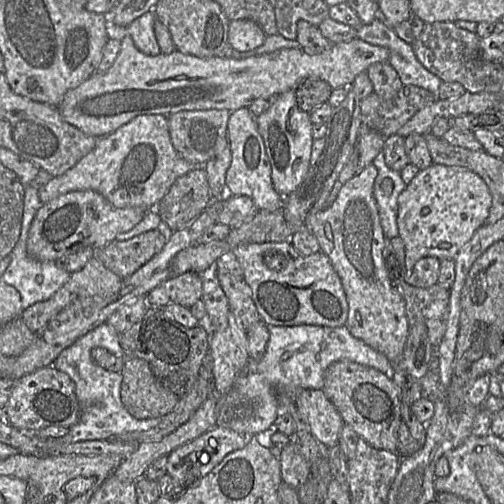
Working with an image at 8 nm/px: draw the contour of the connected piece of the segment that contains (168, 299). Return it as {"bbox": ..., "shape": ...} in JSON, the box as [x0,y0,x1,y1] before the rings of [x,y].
{"bbox":[146,272,203,308],"shape":[[[185,272],[170,276],[146,295],[150,307],[163,308],[168,304],[178,304],[190,308],[201,299],[203,277],[195,272]]]}

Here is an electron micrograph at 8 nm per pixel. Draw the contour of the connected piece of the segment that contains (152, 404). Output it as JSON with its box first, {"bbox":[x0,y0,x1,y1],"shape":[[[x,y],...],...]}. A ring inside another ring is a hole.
{"bbox":[121,356,179,418],"shape":[[[125,356],[121,374],[121,401],[134,418],[162,418],[178,404],[179,397],[156,378],[145,360]]]}

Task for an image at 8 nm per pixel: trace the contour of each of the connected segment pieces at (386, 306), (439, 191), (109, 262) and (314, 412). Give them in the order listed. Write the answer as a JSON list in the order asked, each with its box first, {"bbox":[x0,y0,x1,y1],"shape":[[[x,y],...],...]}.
[{"bbox":[304,163,410,365],"shape":[[[372,163],[360,170],[341,187],[337,198],[331,205],[307,216],[304,228],[317,238],[320,251],[330,259],[334,270],[340,277],[349,306],[346,328],[354,337],[385,355],[394,365],[403,354],[410,326],[406,317],[405,300],[393,286],[383,259],[387,239],[380,223],[378,206],[373,195],[377,175],[378,170]]]},{"bbox":[398,163,492,276],"shape":[[[432,163],[420,170],[398,197],[398,236],[405,245],[406,276],[411,274],[413,266],[421,258],[454,260],[474,233],[487,222],[491,203],[492,196],[484,180],[468,169]]]},{"bbox":[93,229,167,279],"shape":[[[158,229],[146,231],[131,239],[114,240],[98,250],[93,250],[94,258],[106,269],[125,279],[159,253],[167,238]]]},{"bbox":[293,389,344,448],"shape":[[[302,389],[293,396],[293,399],[299,419],[307,425],[322,448],[337,445],[344,421],[324,391]]]}]

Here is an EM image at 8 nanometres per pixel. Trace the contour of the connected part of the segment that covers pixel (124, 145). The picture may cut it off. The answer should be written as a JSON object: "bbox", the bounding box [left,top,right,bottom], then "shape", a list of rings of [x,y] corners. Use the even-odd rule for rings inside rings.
{"bbox":[38,114,196,212],"shape":[[[160,114],[136,116],[109,135],[98,138],[94,149],[64,174],[53,177],[38,188],[40,201],[45,204],[72,191],[92,190],[102,195],[115,208],[135,207],[145,212],[154,209],[177,178],[196,166],[184,160],[174,149],[169,135],[168,117]]]}

